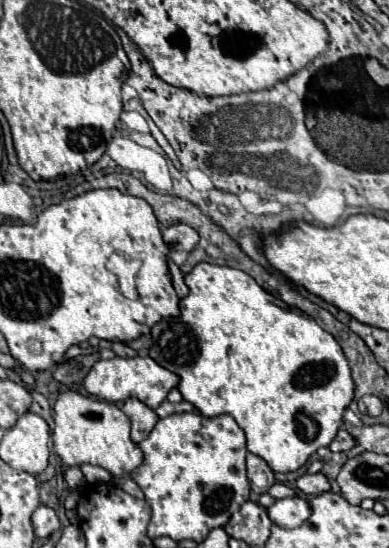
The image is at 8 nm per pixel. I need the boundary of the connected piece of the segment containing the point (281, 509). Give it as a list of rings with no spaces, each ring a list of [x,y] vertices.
[[[305,497],[279,499],[267,511],[269,511],[271,521],[281,527],[299,527],[299,523],[311,517],[311,505]]]

